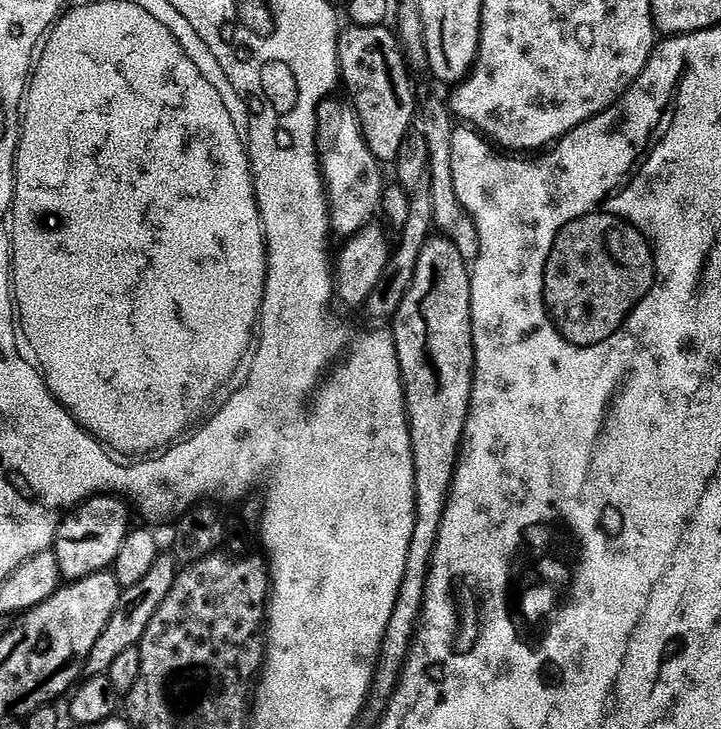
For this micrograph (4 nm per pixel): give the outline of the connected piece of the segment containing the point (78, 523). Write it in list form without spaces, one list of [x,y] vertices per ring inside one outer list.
[[[101,494],[85,500],[61,519],[60,529],[56,531],[54,551],[61,577],[65,581],[81,580],[113,567],[123,540],[130,531],[127,507],[129,505],[119,495]]]

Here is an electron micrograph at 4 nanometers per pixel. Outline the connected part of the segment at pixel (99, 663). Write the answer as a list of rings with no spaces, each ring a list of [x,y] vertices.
[[[160,554],[140,582],[121,591],[118,606],[110,622],[106,622],[106,630],[102,630],[102,638],[94,642],[94,650],[90,650],[90,658],[84,663],[84,672],[88,676],[105,675],[110,670],[110,666],[114,666],[114,658],[118,658],[122,650],[130,650],[139,645],[146,634],[146,626],[150,626],[150,618],[154,618],[154,614],[158,614],[158,606],[166,602],[166,594],[170,594],[174,586],[177,571],[178,561],[175,555]]]

